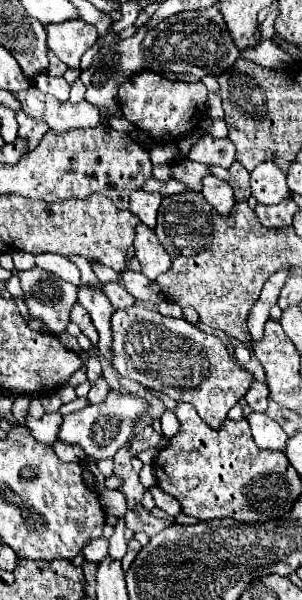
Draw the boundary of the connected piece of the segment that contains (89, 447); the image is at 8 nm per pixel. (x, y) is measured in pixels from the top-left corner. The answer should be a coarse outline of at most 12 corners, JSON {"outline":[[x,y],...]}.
{"outline":[[110,391],[66,415],[58,437],[114,457],[148,413],[146,399]]}

